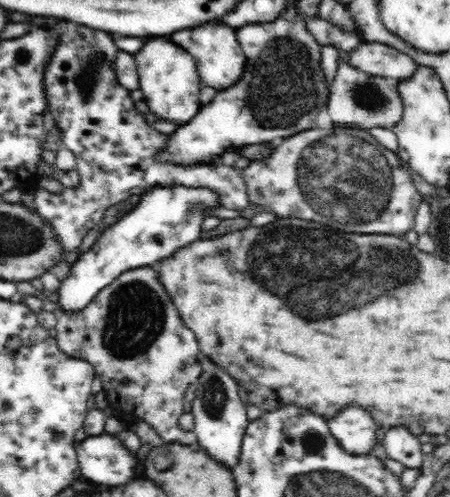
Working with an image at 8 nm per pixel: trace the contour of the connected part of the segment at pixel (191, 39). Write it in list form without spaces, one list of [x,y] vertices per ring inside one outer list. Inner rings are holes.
[[[216,22],[203,23],[190,29],[178,30],[170,36],[170,41],[189,52],[196,61],[200,80],[205,86],[212,86],[217,91],[230,88],[244,73],[246,55],[239,45],[236,36],[236,27],[217,24]]]

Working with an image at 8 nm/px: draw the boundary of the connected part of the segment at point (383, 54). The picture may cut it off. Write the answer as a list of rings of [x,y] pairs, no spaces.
[[[362,42],[355,50],[348,51],[347,53],[347,63],[352,68],[365,72],[368,76],[383,76],[384,78],[394,78],[407,82],[416,80],[415,72],[420,68],[420,65],[410,59],[410,56],[384,43]]]

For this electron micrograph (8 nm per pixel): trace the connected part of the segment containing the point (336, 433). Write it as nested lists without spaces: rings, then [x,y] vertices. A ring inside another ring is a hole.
[[[344,408],[340,414],[327,419],[331,435],[348,454],[370,454],[376,439],[376,423],[362,408]]]

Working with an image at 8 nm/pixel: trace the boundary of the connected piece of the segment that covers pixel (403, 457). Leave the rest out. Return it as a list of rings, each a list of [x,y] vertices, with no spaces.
[[[406,428],[386,430],[383,445],[388,457],[400,461],[404,469],[419,468],[422,464],[422,444],[418,435],[410,434]]]

